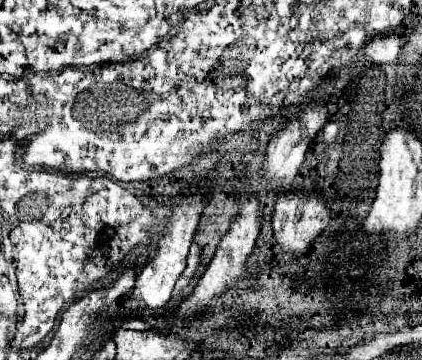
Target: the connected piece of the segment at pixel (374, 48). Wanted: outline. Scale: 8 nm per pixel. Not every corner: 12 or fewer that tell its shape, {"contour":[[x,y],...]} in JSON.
{"contour":[[398,35],[374,39],[364,53],[374,63],[394,63],[402,41]]}

